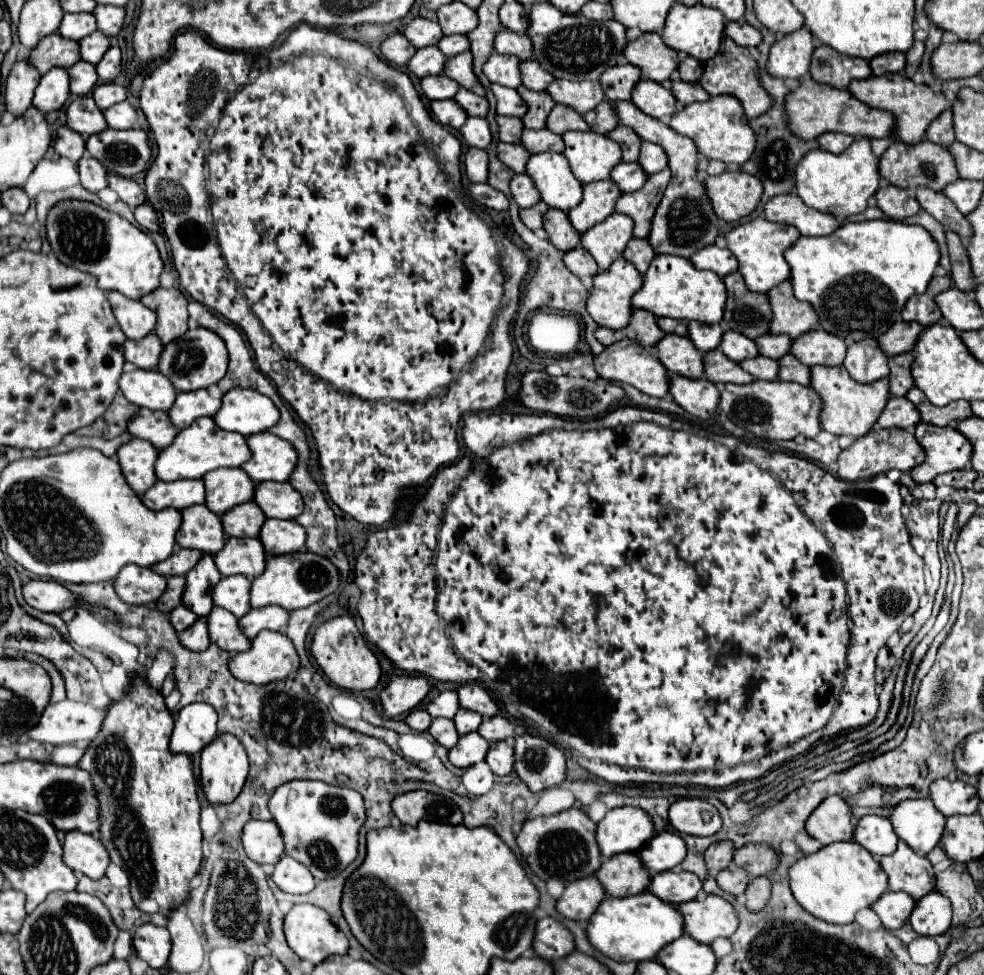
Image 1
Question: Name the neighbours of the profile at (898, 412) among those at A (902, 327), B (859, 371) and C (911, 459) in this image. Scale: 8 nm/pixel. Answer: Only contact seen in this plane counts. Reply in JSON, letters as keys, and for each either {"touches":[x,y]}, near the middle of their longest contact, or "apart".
{"A":"apart","B":"apart","C":{"touches":[898,428]}}

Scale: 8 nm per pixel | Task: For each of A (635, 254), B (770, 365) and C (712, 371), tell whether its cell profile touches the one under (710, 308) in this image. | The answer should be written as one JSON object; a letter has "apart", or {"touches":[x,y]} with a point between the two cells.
{"A":{"touches":[649,264]},"B":"apart","C":"apart"}

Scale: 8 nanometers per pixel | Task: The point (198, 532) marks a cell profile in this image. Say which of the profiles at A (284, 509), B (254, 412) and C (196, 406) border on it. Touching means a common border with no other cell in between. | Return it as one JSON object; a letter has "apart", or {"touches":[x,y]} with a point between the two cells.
{"A":"apart","B":"apart","C":"apart"}

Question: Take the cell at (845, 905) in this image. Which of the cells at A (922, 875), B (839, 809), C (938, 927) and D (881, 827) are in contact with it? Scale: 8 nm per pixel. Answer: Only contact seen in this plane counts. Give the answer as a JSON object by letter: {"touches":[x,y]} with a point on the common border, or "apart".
{"A":{"touches":[884,871]},"B":{"touches":[837,841]},"C":"apart","D":{"touches":[865,849]}}

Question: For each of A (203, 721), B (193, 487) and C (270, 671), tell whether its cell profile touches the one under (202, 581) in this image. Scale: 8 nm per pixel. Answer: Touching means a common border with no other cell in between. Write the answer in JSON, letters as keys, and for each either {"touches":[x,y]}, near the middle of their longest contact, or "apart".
{"A":"apart","B":"apart","C":"apart"}

